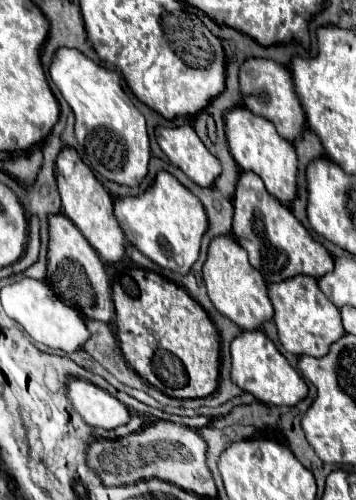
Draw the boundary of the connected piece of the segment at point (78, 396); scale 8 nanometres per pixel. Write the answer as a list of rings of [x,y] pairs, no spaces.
[[[71,380],[67,386],[67,396],[73,402],[77,414],[95,428],[115,430],[117,426],[123,426],[129,422],[131,412],[125,408],[123,402],[119,402],[115,396],[111,396],[107,390],[85,382],[85,380]]]

